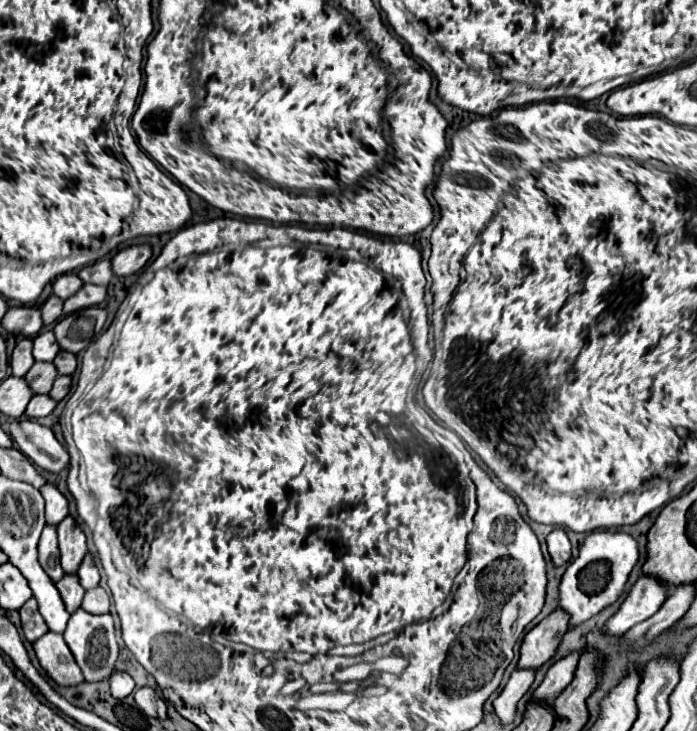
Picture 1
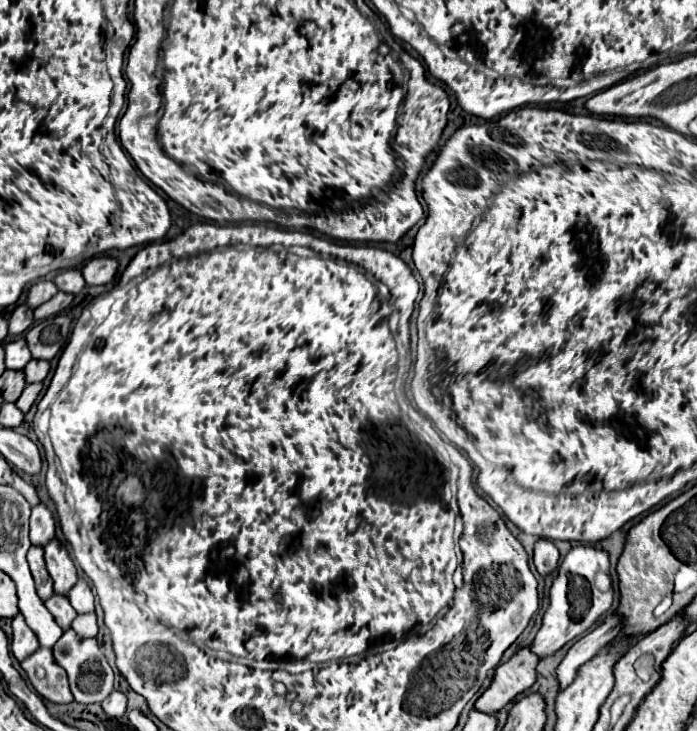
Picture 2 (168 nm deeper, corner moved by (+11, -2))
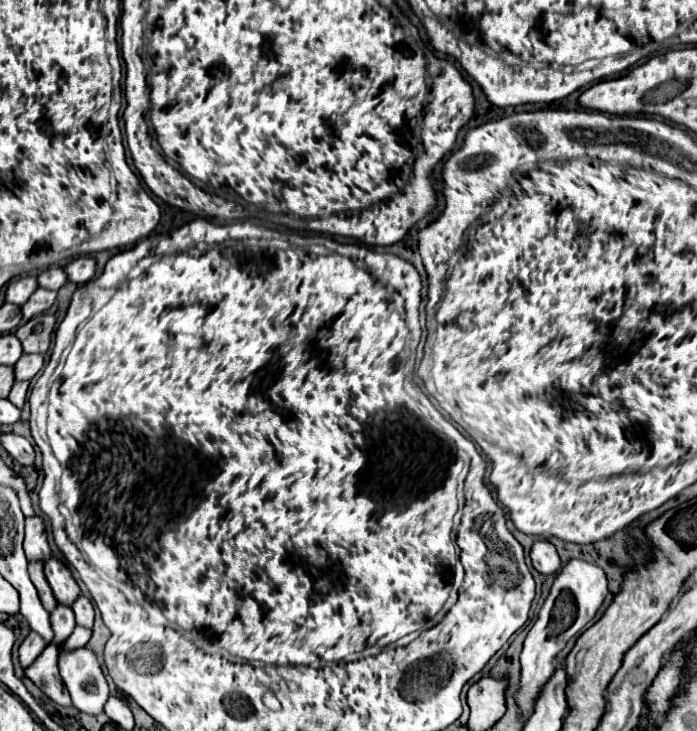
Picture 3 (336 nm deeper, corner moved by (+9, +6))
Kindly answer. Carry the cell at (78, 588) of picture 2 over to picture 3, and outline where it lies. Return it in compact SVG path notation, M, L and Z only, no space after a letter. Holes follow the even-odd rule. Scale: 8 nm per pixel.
M79 595L79 599L73 603L73 613L75 613L75 621L79 627L87 627L91 629L93 627L93 617L95 617L95 611L93 611L93 605L87 597Z

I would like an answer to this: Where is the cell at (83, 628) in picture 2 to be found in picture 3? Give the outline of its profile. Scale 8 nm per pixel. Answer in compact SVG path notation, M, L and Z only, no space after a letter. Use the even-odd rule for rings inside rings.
M75 627L75 631L69 635L69 639L65 639L65 643L59 645L59 649L63 649L63 651L75 651L75 649L87 645L89 639L91 639L91 629Z

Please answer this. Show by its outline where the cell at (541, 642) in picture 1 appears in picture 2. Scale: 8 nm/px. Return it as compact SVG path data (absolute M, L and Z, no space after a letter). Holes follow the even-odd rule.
M531 645L521 647L507 663L499 665L491 687L477 699L475 707L485 713L497 713L519 693L527 691L537 679L539 659L533 655Z

